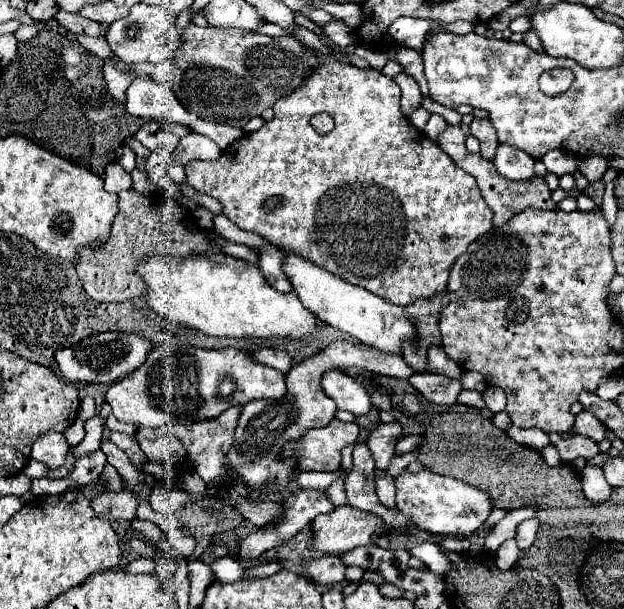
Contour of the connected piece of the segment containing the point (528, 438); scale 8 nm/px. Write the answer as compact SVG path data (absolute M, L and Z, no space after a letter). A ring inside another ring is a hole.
M508 427L506 431L516 443L522 443L522 445L528 445L532 449L544 449L550 441L548 441L548 435L540 429L518 429L518 427Z

